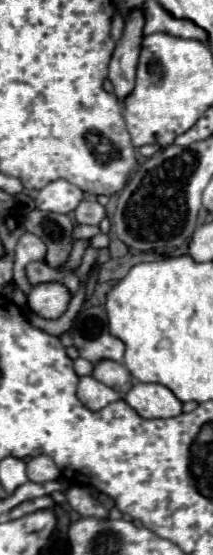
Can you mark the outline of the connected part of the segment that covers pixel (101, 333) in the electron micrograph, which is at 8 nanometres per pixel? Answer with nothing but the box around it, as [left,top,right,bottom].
[69,308,123,364]

